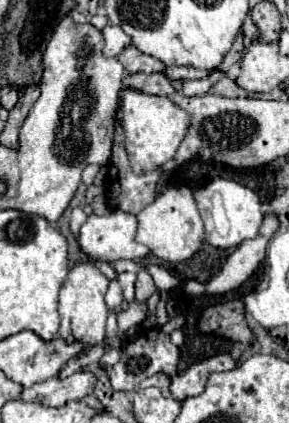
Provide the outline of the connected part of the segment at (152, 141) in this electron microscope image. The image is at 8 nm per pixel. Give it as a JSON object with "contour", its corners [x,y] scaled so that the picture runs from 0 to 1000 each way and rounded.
{"contour":[[[436,215],[422,239],[422,305],[436,324],[436,362],[450,376],[450,395],[471,414],[533,404],[588,381],[623,343],[623,333],[651,314],[651,267],[602,248],[581,229],[498,225],[478,215]]]}

